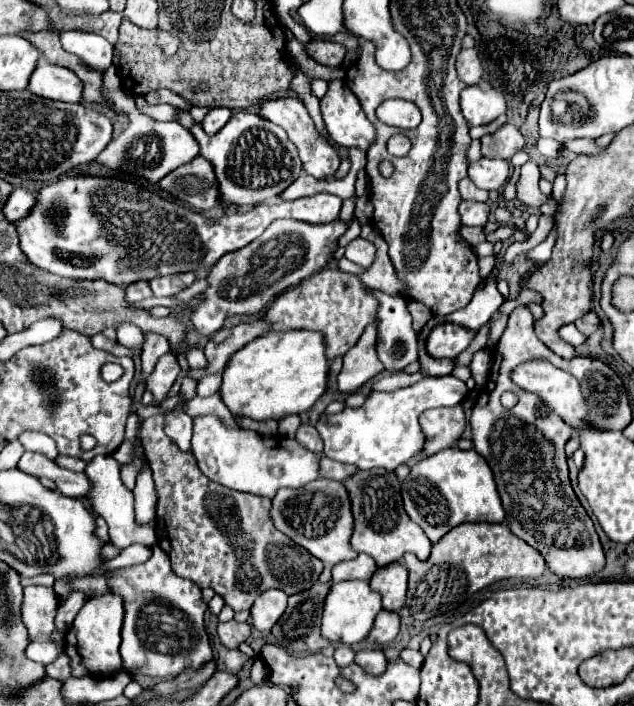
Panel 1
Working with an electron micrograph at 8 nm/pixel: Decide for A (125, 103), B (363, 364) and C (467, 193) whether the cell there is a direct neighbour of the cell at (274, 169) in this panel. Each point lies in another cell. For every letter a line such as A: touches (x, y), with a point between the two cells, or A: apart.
A: touches (196, 140)
B: apart
C: apart

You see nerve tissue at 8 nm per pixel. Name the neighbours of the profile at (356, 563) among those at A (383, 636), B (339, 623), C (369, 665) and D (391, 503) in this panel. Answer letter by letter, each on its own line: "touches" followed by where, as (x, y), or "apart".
A: apart
B: touches (350, 580)
C: apart
D: touches (370, 556)

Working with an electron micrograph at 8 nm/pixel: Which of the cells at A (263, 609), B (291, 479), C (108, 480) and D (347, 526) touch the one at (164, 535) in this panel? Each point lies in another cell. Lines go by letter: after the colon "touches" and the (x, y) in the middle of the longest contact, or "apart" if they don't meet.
A: touches (265, 591)
B: touches (224, 485)
C: touches (155, 532)
D: touches (291, 538)

